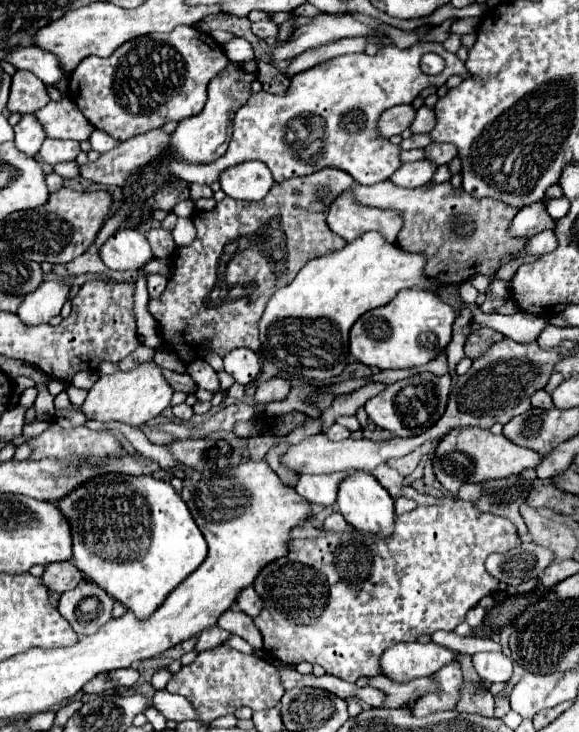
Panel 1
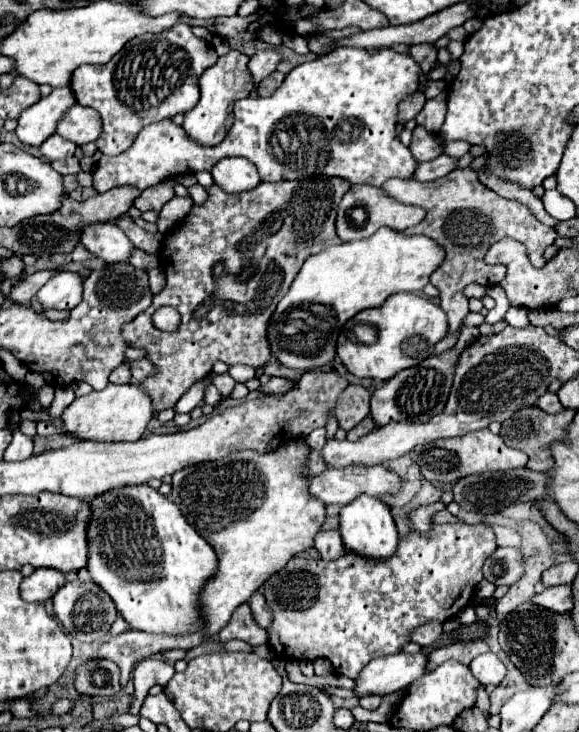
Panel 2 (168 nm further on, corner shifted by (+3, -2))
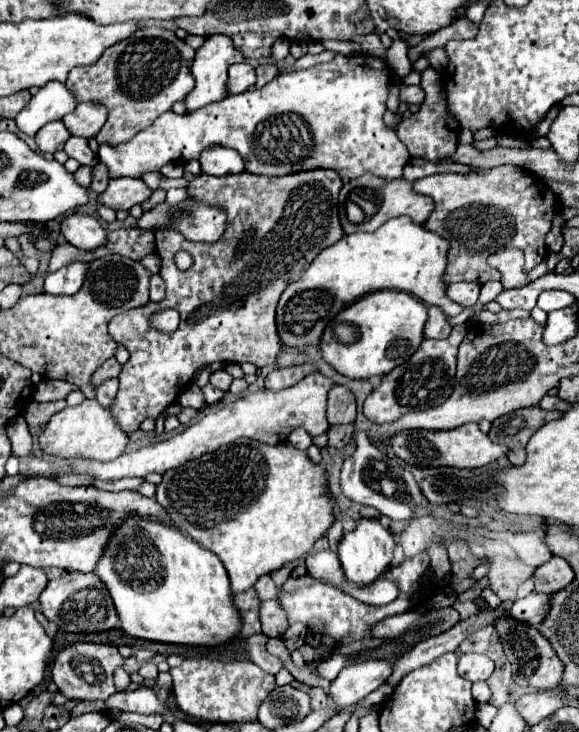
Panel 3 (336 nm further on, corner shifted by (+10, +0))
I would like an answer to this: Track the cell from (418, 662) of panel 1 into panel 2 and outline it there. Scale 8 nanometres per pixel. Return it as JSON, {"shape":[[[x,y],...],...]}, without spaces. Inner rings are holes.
{"shape":[[[399,652],[399,654],[375,658],[355,678],[353,692],[357,698],[369,694],[385,696],[391,692],[399,692],[401,688],[405,688],[407,684],[411,684],[413,680],[425,674],[425,664],[427,664],[427,656],[421,652],[419,654]]]}

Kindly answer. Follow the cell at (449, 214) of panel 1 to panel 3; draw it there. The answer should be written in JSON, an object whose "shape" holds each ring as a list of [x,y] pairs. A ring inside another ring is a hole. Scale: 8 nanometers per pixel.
{"shape":[[[500,166],[470,174],[432,174],[414,180],[412,190],[434,200],[434,212],[422,226],[442,236],[450,244],[448,266],[442,276],[444,284],[464,280],[484,282],[484,276],[490,276],[490,280],[500,280],[500,274],[486,264],[486,258],[504,246],[516,246],[524,250],[524,268],[528,272],[536,268],[548,254],[544,238],[552,226],[556,210],[560,208],[560,200],[544,182],[522,172],[520,168]]]}

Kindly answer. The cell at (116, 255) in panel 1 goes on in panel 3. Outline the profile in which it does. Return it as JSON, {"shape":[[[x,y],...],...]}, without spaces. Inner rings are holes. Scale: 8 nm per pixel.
{"shape":[[[72,214],[62,222],[60,230],[66,240],[80,250],[96,250],[100,246],[106,246],[108,242],[106,230],[94,216]]]}

